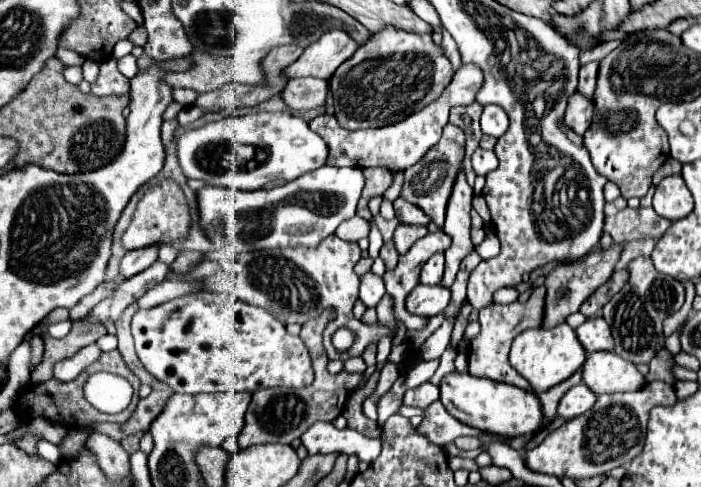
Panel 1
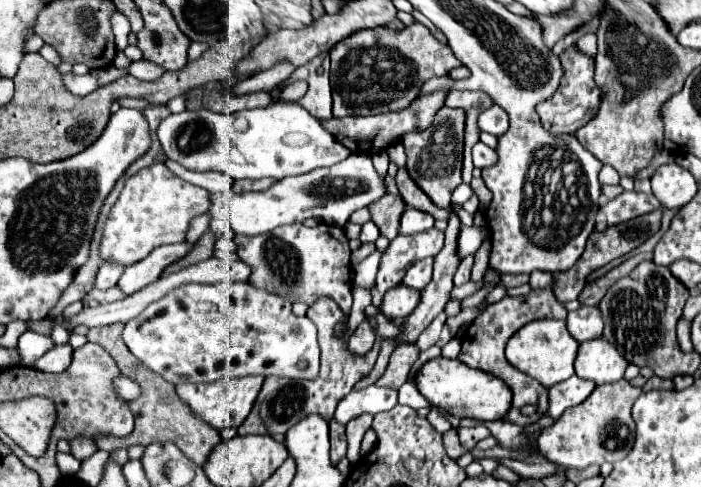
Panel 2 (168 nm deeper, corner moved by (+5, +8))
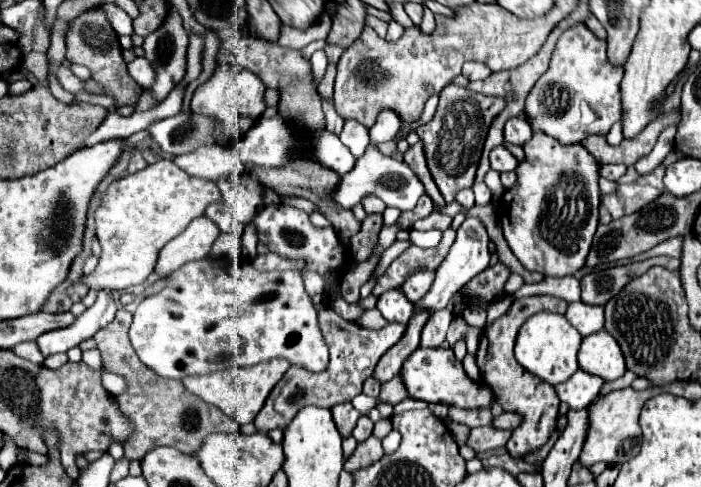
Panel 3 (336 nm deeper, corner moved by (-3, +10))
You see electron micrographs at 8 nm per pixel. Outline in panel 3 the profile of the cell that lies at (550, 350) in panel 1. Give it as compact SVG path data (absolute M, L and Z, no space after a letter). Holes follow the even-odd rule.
M539 312L529 320L525 320L525 324L519 328L515 342L515 358L525 370L555 386L559 382L569 380L579 370L577 364L579 344L581 344L581 334L565 320L565 316L553 312Z

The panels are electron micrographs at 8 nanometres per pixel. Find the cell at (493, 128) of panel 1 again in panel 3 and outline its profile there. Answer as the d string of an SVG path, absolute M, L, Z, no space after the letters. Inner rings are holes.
M511 118L507 124L505 124L505 140L509 144L517 144L517 146L523 146L529 142L531 138L531 128L529 124L525 122L525 118Z

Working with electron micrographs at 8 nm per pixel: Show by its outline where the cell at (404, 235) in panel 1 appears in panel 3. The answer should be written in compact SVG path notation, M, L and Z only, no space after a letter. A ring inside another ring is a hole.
M433 210L433 214L429 218L417 220L413 224L413 230L447 230L451 226L451 218L439 214L437 210Z

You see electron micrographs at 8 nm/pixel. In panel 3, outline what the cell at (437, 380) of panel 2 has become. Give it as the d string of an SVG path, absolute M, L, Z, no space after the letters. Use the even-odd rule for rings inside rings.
M417 348L401 368L401 380L409 392L409 398L413 400L423 400L427 404L449 404L457 408L483 408L491 406L493 394L487 384L483 382L473 382L467 378L463 366L457 362L453 350L443 350L443 348Z

